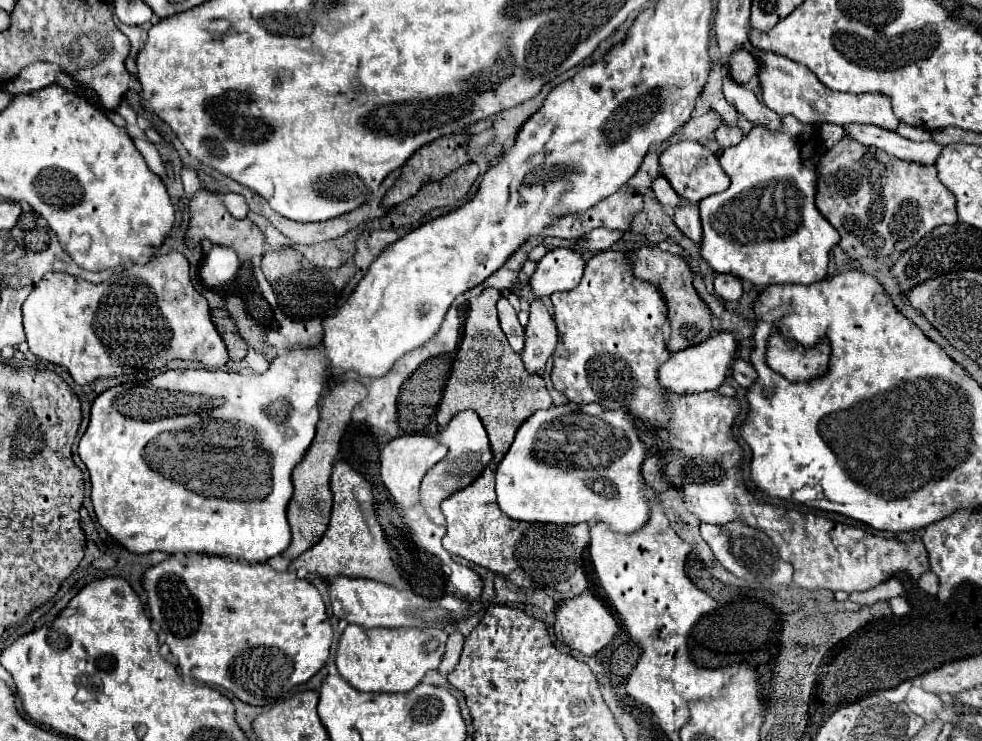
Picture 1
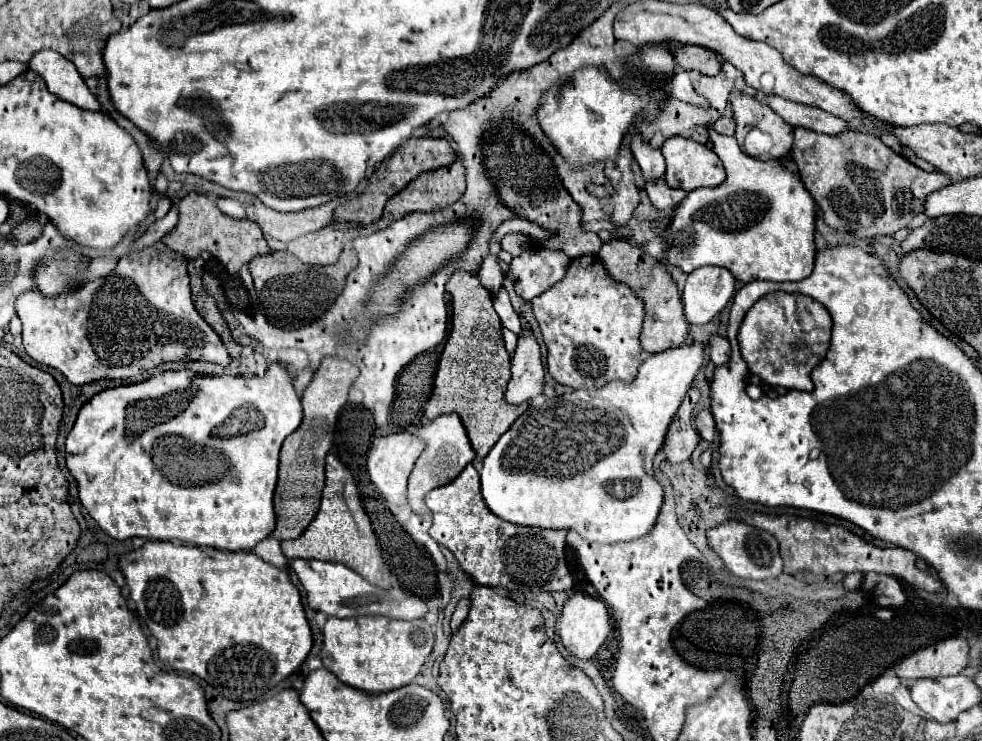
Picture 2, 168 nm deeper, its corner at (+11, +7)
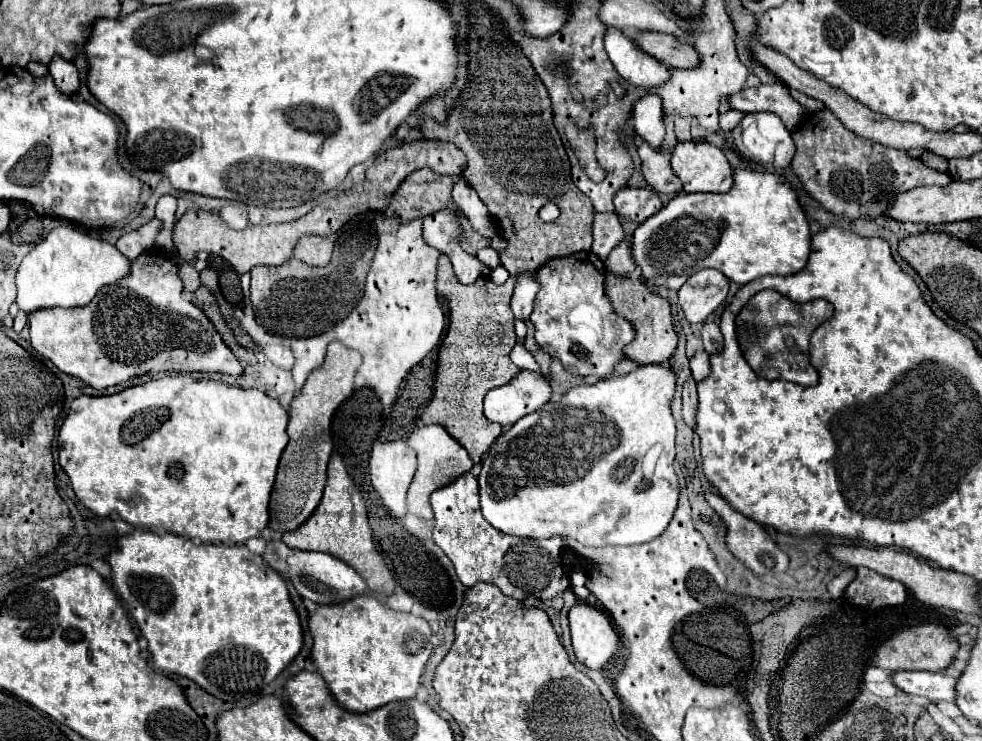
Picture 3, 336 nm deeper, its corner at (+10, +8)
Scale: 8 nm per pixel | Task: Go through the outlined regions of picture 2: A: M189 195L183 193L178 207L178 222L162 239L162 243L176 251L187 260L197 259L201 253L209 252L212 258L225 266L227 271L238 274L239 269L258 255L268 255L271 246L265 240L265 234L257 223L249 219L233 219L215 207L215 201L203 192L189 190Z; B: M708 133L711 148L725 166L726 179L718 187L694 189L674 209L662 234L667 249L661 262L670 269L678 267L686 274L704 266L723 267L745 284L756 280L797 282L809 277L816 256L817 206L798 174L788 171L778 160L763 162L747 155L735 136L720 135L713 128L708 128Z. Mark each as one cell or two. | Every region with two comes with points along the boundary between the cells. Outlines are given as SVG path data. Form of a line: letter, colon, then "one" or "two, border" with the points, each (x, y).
A: one
B: one

